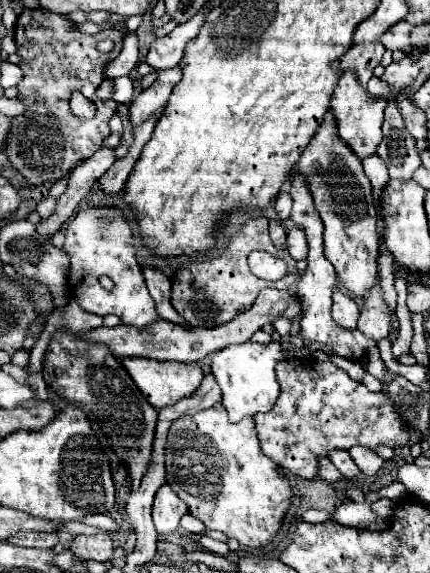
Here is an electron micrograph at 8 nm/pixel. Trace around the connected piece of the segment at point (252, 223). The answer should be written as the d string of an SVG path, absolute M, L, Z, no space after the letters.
M259 216L259 220L247 220L239 228L239 232L233 238L229 238L229 244L221 256L209 258L209 260L187 258L185 264L181 264L177 268L175 278L173 278L173 286L171 286L171 304L179 312L179 316L185 318L185 322L189 326L225 324L225 322L233 320L239 312L253 306L253 302L257 300L257 296L263 288L283 284L283 282L267 282L267 280L257 278L255 274L251 274L249 264L247 264L247 256L251 250L267 250L269 254L283 258L289 266L289 274L285 278L299 278L301 276L297 270L297 260L293 260L285 248L279 250L273 244L273 240L269 238L267 218Z

